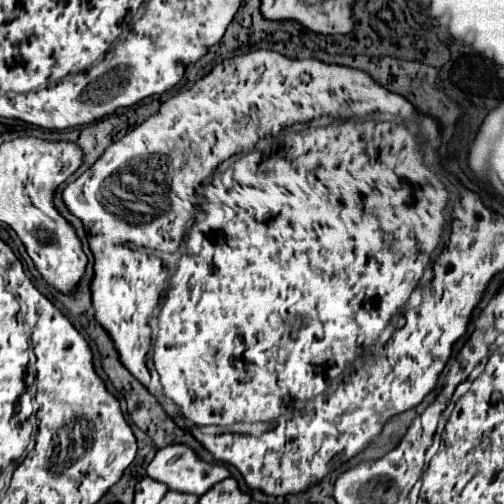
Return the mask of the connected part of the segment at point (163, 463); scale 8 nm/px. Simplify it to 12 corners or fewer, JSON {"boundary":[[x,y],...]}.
{"boundary":[[185,444],[161,448],[147,476],[201,496],[229,476]]}

